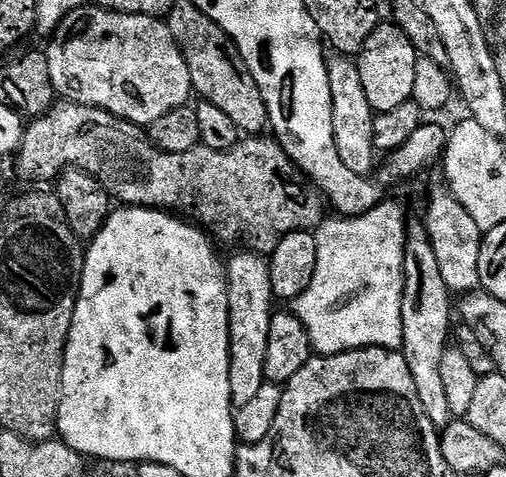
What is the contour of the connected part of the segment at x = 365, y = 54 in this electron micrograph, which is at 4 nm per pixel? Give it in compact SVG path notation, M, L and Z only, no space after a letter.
M393 22L379 23L378 28L364 42L364 50L356 57L360 70L360 79L364 82L364 91L368 94L368 102L374 107L375 113L396 110L396 106L404 106L404 102L412 99L416 86L416 62L419 60L418 52L413 48L412 42Z

